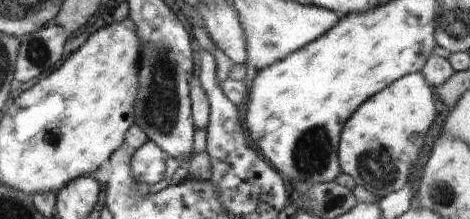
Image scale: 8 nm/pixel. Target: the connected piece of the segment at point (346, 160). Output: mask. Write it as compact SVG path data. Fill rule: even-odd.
M420 73L405 75L381 91L381 96L373 95L369 104L360 104L361 112L344 124L345 136L341 141L341 168L345 174L363 186L375 197L385 197L405 187L413 160L417 160L425 136L435 122L437 108L435 96L428 81Z

